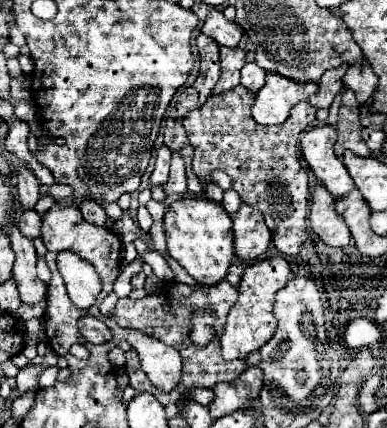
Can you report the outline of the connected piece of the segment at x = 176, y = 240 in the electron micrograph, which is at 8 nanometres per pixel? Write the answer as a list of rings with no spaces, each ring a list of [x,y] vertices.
[[[178,199],[170,203],[164,215],[168,255],[176,259],[196,279],[198,285],[216,285],[226,279],[228,267],[234,257],[230,227],[230,217],[220,203],[208,199]]]

